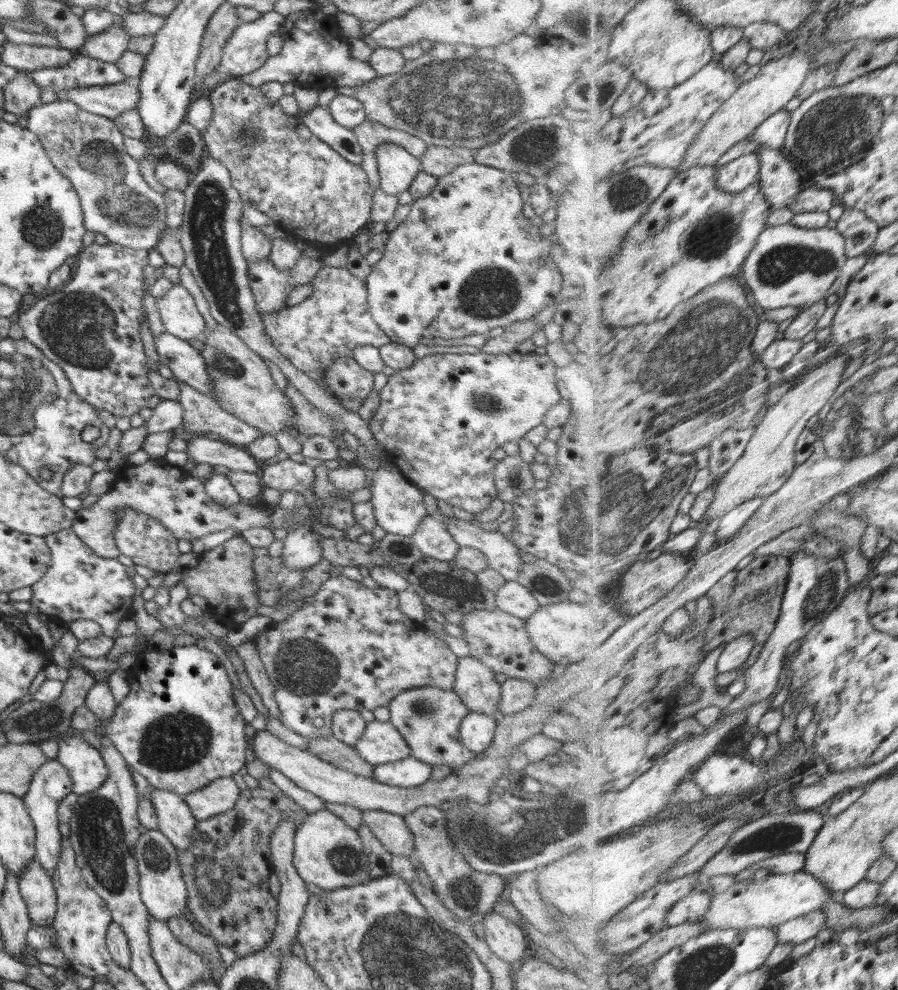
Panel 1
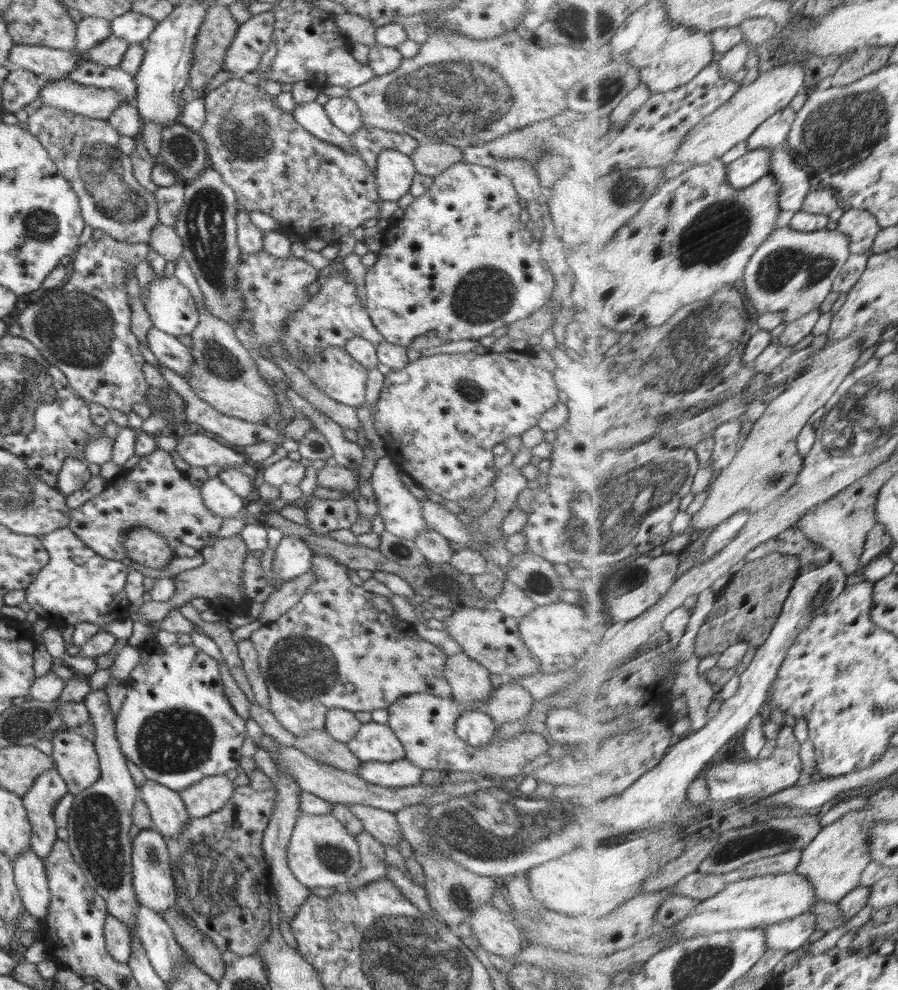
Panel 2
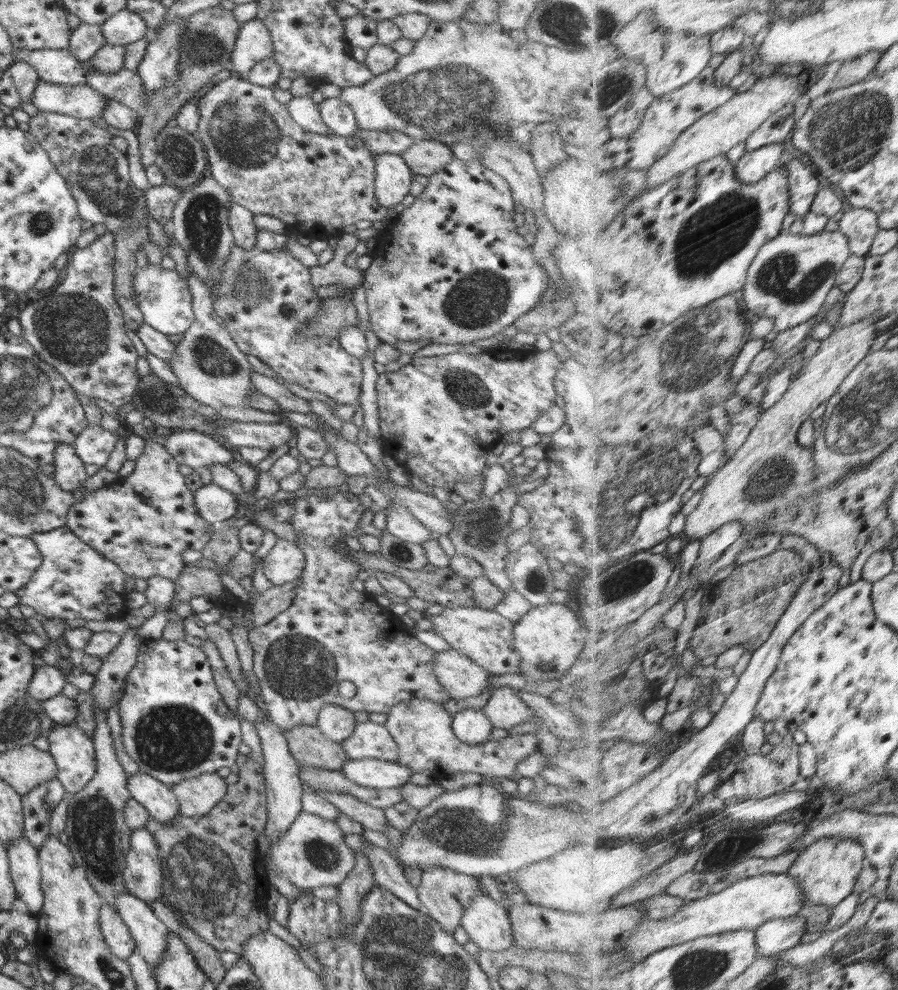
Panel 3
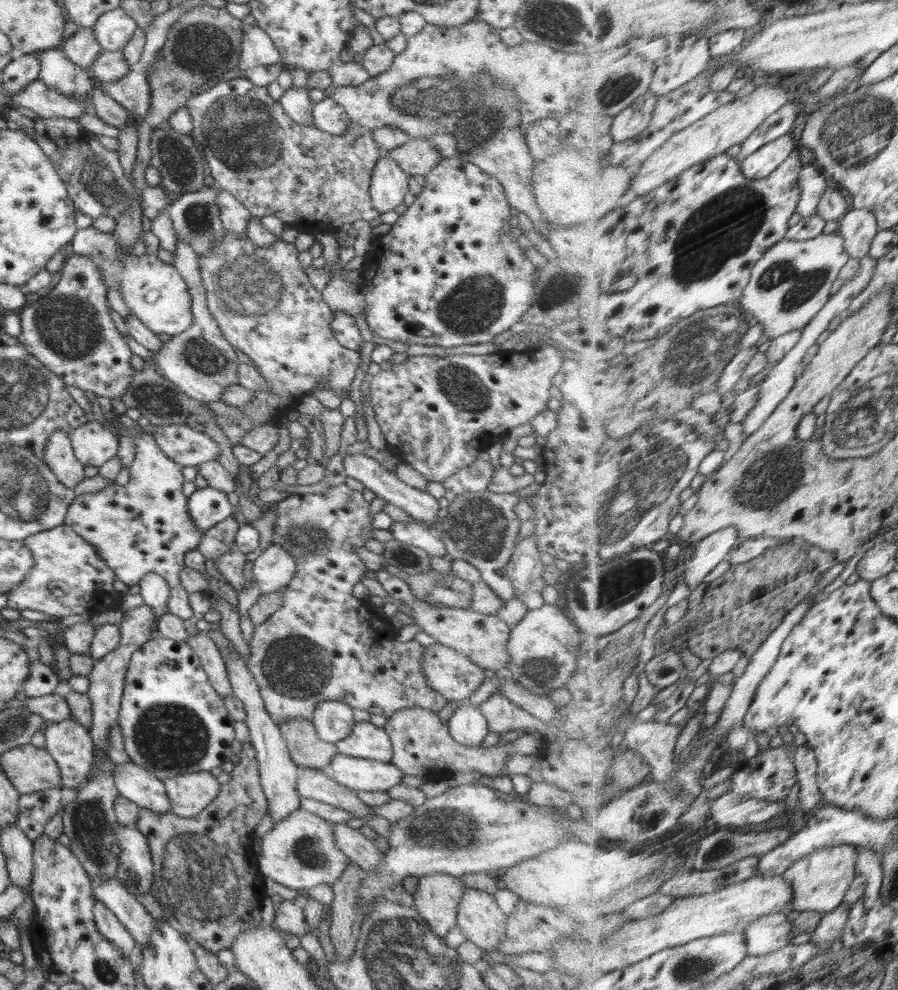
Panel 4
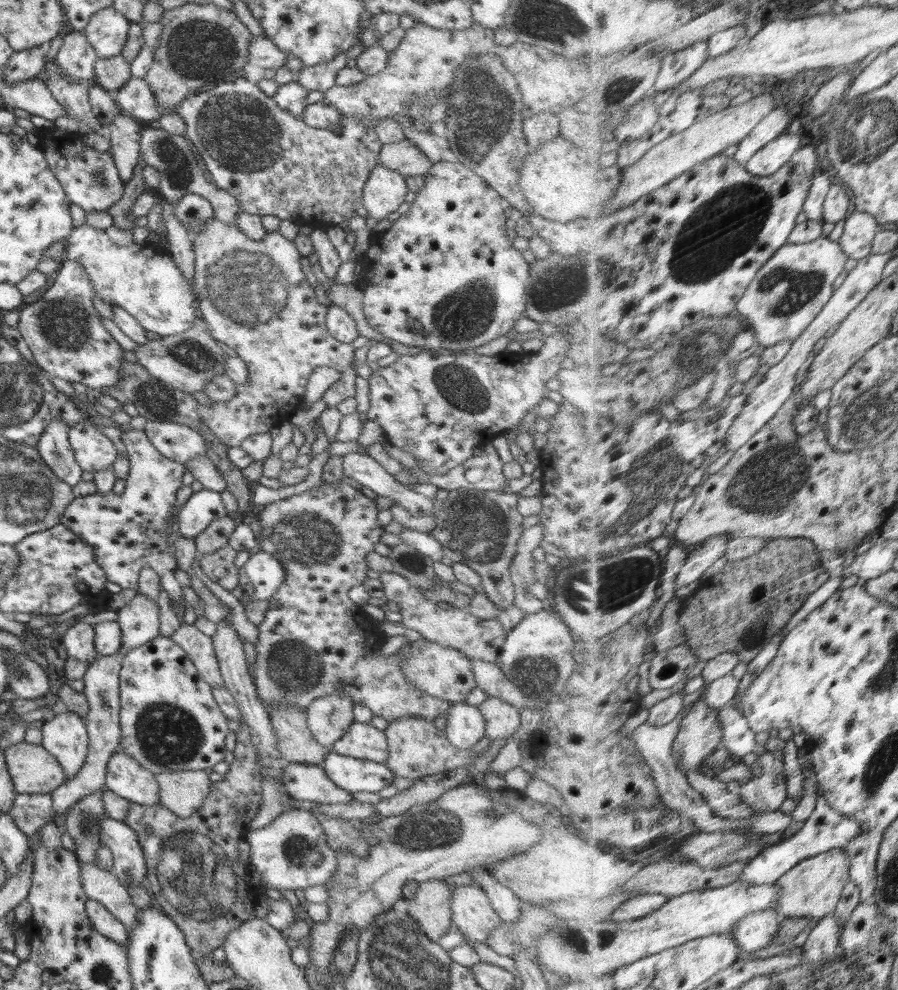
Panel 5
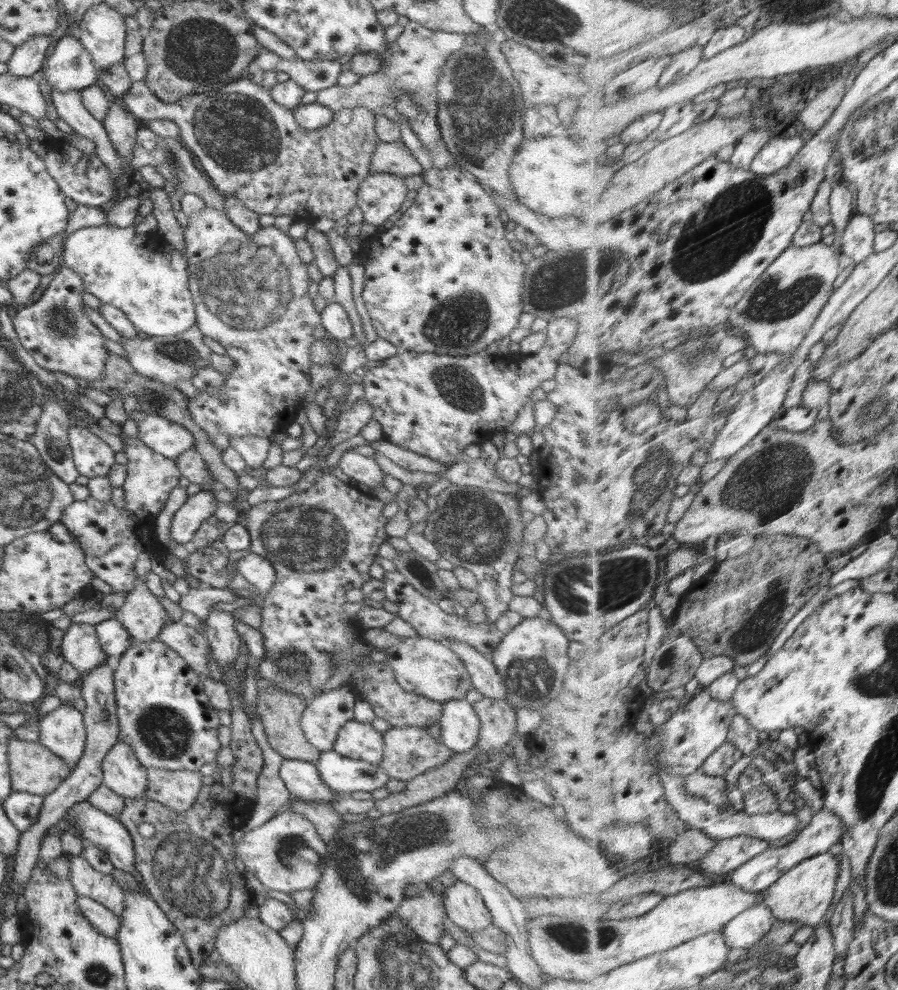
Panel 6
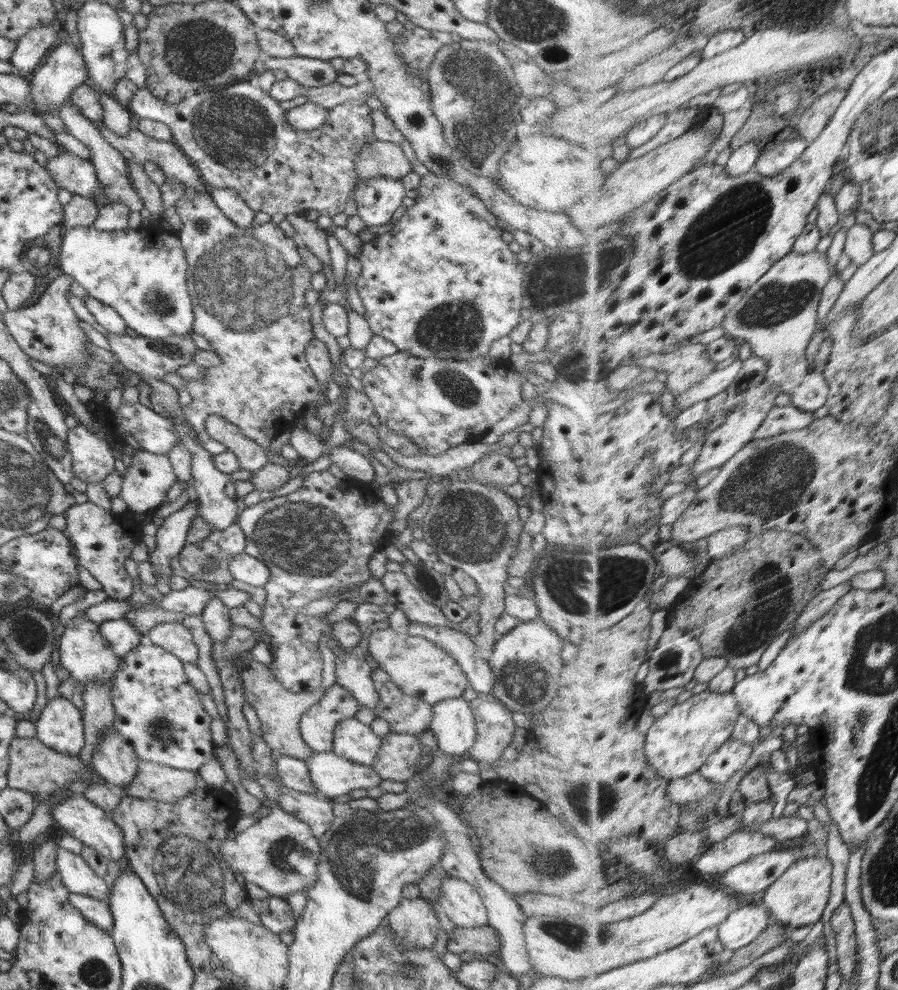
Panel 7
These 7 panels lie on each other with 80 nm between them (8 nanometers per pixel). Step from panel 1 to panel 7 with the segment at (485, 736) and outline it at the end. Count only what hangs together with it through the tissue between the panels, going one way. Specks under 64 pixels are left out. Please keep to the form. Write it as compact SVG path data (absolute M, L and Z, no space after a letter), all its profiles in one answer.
M462 697L433 704L428 730L432 730L436 736L440 752L464 757L472 748L477 732L470 709L469 702Z

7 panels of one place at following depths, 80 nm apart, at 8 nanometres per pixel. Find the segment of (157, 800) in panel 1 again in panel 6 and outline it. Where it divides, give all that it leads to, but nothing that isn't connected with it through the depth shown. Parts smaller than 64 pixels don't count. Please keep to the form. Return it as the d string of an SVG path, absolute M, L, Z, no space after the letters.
M116 740L102 760L103 784L126 798L144 798L147 768L140 764L129 744Z

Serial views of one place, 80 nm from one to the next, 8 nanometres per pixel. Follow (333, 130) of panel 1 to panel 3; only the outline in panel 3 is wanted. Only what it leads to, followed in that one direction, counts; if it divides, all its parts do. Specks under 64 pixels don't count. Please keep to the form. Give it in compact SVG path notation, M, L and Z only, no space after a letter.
M293 96L286 108L296 124L299 124L308 132L316 134L332 135L333 132L323 123L318 104L314 104L311 96Z

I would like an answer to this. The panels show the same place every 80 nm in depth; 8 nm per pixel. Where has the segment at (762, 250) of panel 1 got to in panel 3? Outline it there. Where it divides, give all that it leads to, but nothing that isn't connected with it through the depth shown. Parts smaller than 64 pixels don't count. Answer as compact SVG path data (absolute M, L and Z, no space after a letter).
M840 229L813 235L782 231L762 247L756 262L750 267L744 288L749 310L760 318L775 318L776 329L780 332L812 319L824 308L842 266L853 256L852 251L849 236Z

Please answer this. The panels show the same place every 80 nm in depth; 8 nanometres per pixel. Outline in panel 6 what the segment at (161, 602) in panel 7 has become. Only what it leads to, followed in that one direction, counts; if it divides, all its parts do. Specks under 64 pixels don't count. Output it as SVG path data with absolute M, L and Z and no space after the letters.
M202 586L197 589L190 588L188 593L181 595L180 602L176 603L180 605L183 612L188 611L196 614L201 619L201 624L206 626L206 619L208 619L210 608L213 604L216 604L216 602L224 603L238 598L224 589Z

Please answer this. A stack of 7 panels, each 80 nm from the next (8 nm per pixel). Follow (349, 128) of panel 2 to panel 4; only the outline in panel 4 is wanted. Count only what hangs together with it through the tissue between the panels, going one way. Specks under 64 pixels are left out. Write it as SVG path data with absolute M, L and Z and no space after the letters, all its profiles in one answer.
M330 97L313 104L312 116L316 128L332 135L344 134L352 123L346 111Z

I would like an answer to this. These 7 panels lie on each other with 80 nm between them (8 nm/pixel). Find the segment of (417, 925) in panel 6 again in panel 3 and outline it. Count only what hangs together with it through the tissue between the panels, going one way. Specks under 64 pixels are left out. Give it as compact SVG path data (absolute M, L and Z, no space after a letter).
M432 867L422 873L417 893L426 914L442 928L442 932L452 935L454 930L460 926L464 911L470 907L475 896L482 894L482 890L475 876L456 872L448 867Z

